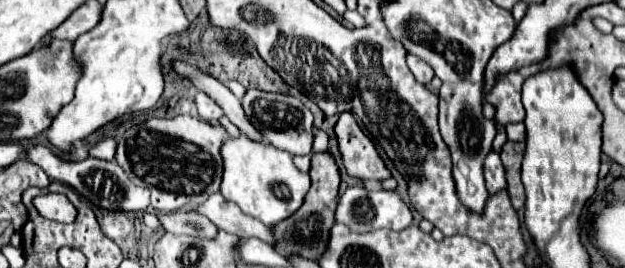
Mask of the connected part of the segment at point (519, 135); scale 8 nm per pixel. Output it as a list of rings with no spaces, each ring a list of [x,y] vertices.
[[[509,123],[507,127],[507,137],[513,141],[525,141],[525,125],[523,123]]]

